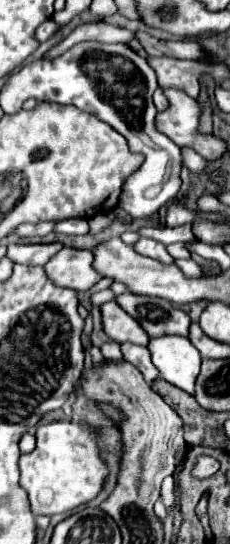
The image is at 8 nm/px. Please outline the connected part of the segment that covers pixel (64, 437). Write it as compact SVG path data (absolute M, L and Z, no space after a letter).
M52 422L38 426L36 448L30 454L20 456L20 482L22 488L28 490L30 506L36 516L70 512L96 498L108 474L106 464L100 460L96 440L98 434L92 428L76 422Z

